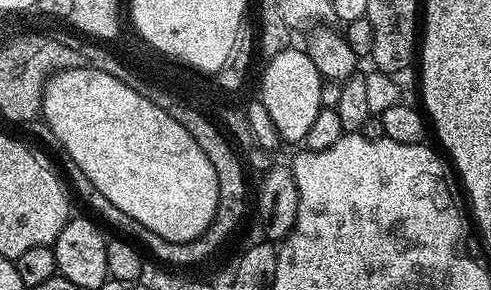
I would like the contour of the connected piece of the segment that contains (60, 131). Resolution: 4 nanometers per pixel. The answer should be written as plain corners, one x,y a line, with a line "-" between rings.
91,66
57,72
56,75
48,77
48,82
44,86
42,120
48,123
48,128
56,135
57,142
64,147
65,154
69,156
67,159
76,164
78,170
82,170
82,174
86,174
86,178
90,178
93,187
107,203
111,204
113,208
122,210
122,214
126,214
130,220
146,226
146,230
158,234
171,244
191,244
201,239
204,233
211,229
220,205
220,191
218,190
218,174
214,170
214,166
210,166
210,158
206,158
202,146
198,146
198,142
190,134
190,130
186,130
186,126
179,124
169,112
162,110
154,102
150,102
149,98
131,88
126,82
110,75
109,72
103,72
102,69

